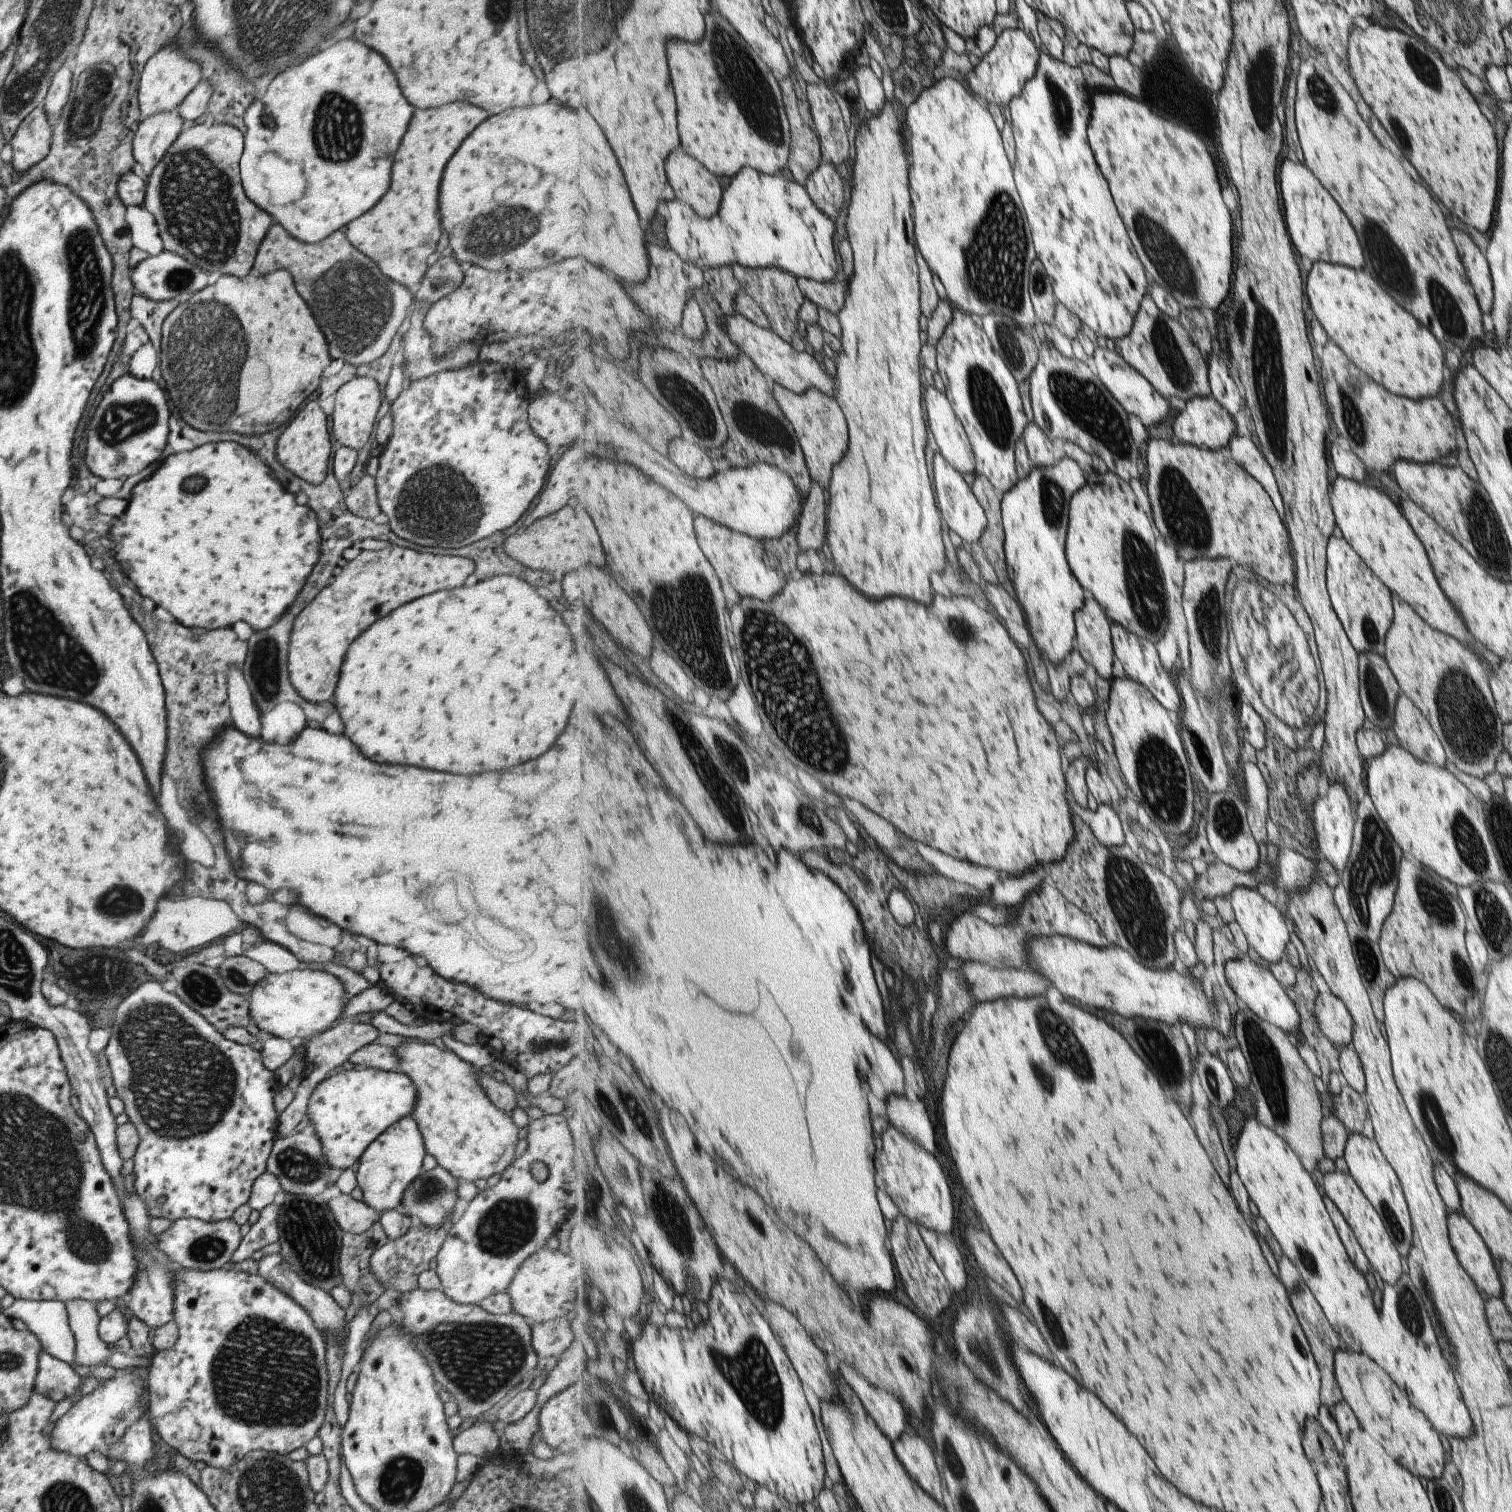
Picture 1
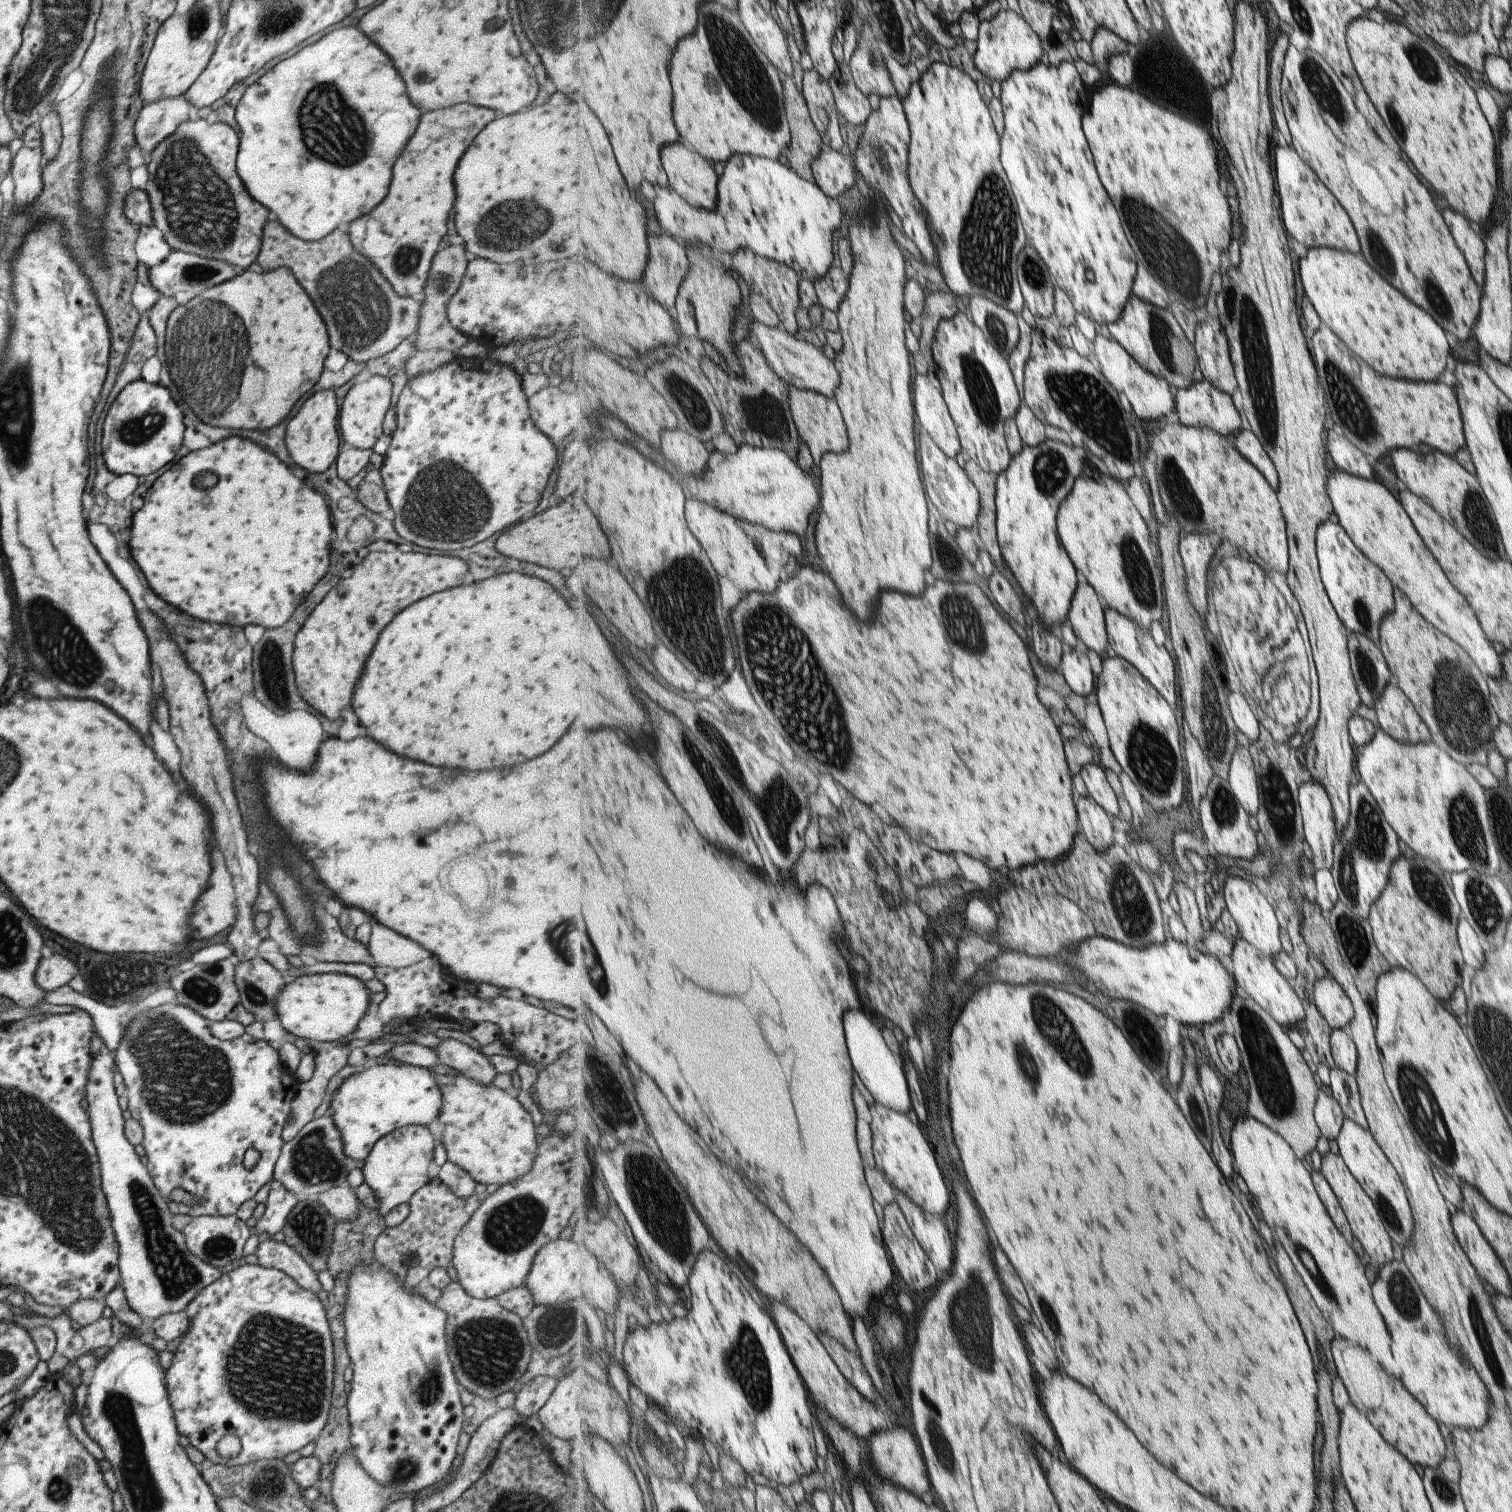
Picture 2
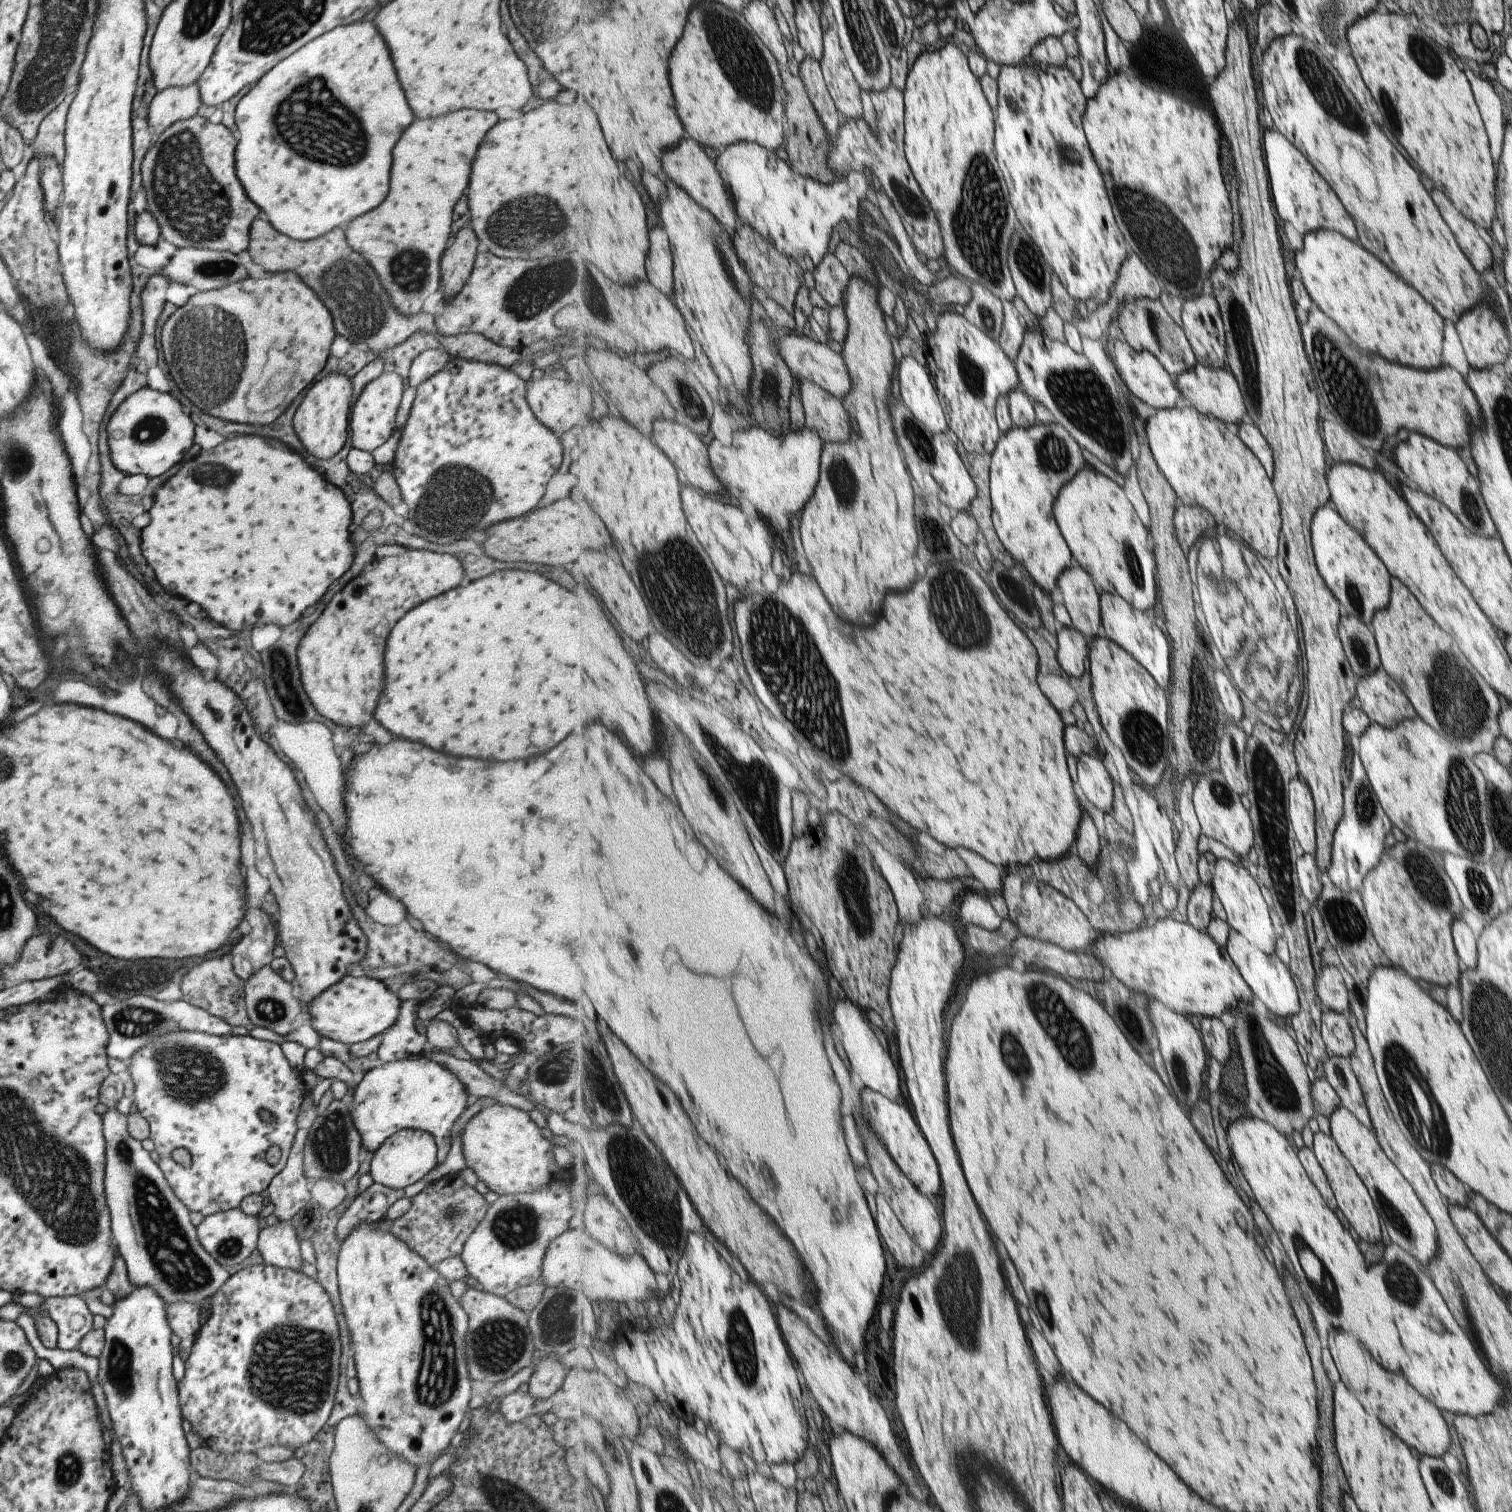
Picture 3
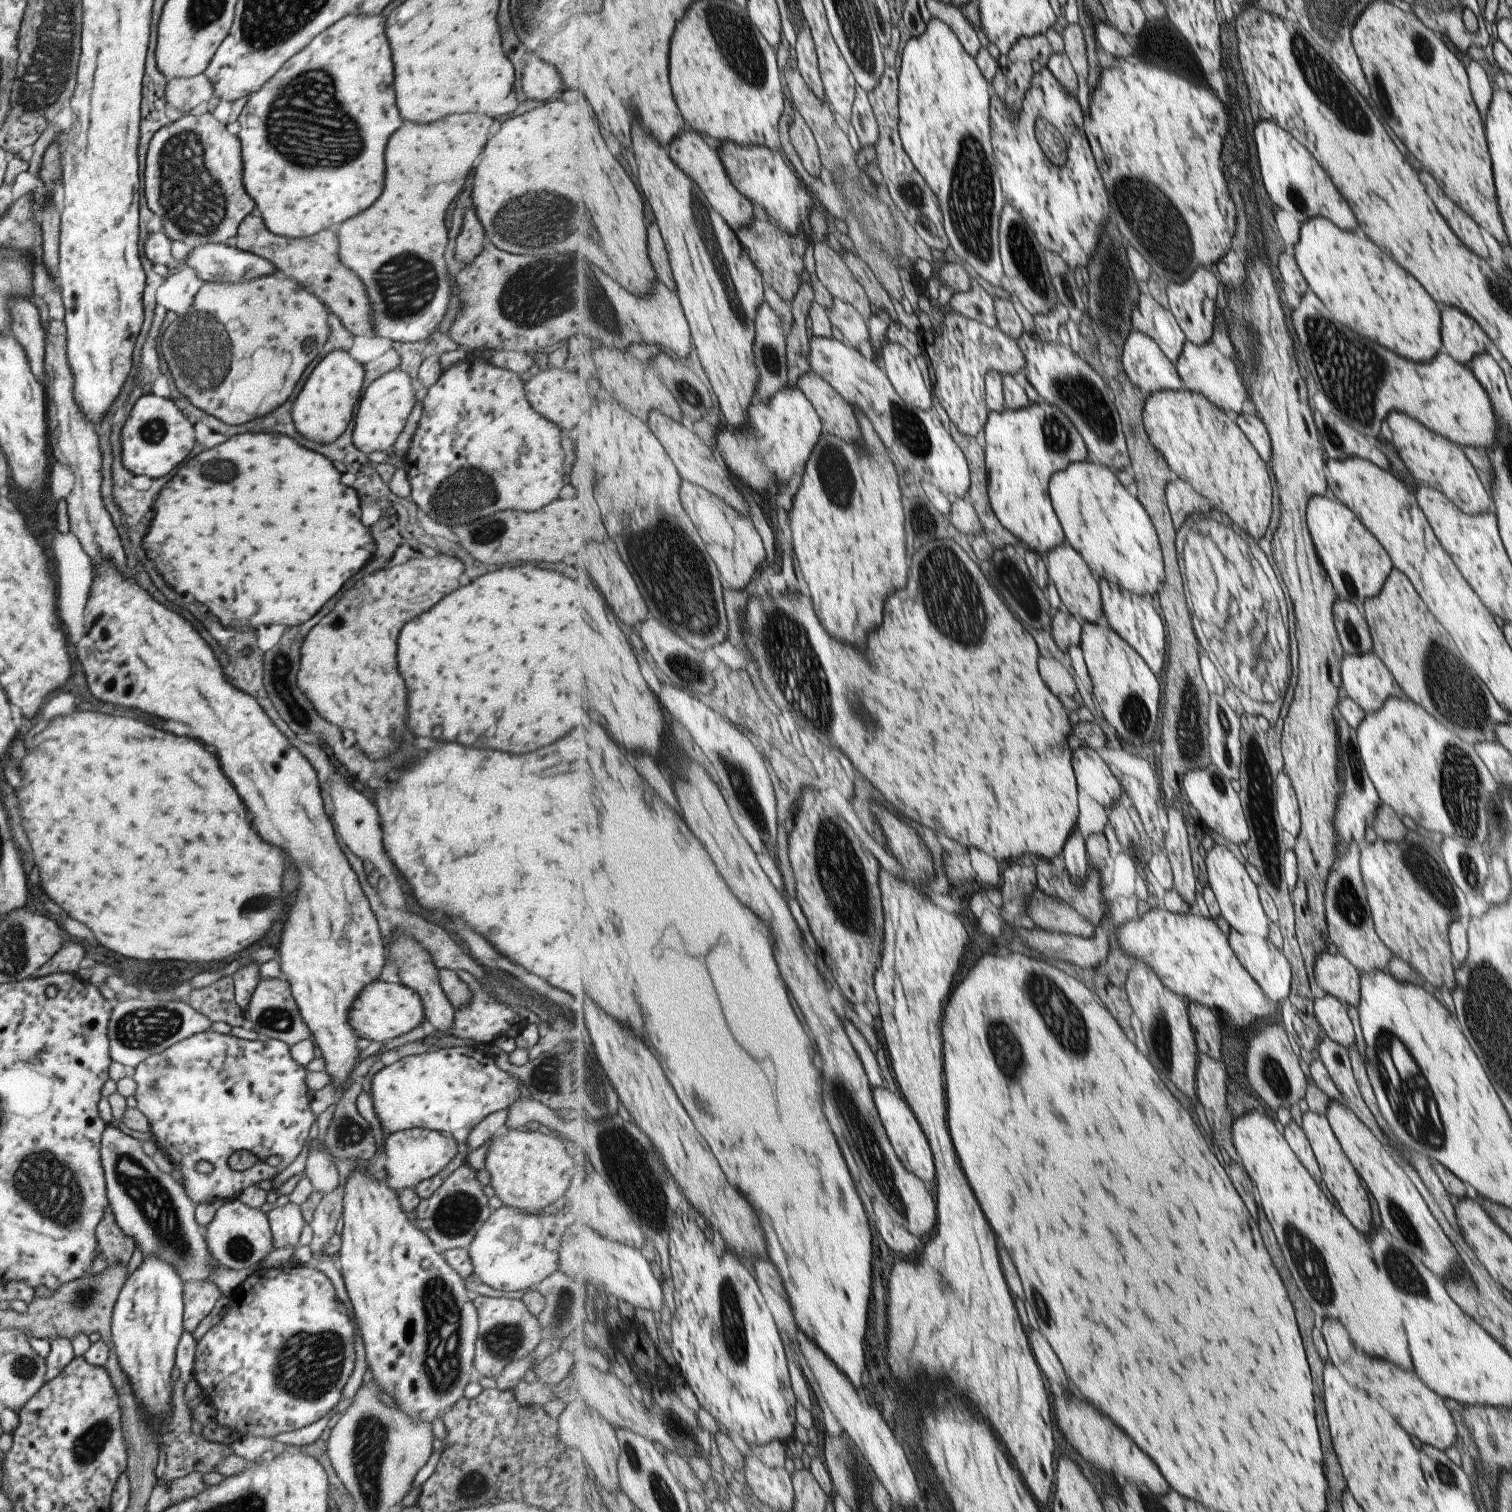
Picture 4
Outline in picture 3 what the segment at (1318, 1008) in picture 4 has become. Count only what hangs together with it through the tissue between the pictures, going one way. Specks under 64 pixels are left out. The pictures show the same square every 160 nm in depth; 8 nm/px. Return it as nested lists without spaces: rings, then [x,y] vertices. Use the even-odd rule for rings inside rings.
[[[1333,1010],[1321,1014],[1320,1036],[1327,1055],[1348,1058],[1353,1053],[1354,1041],[1346,1015]]]

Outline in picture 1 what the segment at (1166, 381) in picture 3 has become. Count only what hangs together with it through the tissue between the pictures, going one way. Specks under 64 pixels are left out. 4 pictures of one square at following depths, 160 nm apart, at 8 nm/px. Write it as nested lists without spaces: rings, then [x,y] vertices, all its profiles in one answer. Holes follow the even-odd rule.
[[[1097,347],[1093,354],[1094,364],[1099,378],[1109,389],[1109,392],[1121,403],[1129,416],[1138,416],[1147,427],[1163,422],[1169,414],[1169,401],[1145,378],[1135,370],[1116,350]]]

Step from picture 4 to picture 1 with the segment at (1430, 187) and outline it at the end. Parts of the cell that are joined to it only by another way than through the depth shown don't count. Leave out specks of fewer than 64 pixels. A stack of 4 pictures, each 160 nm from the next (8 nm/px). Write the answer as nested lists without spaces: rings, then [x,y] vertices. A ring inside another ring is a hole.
[[[1457,226],[1455,230],[1451,230],[1451,238],[1453,238],[1453,244],[1455,244],[1457,254],[1459,254],[1459,258],[1461,258],[1461,264],[1463,264],[1463,268],[1465,268],[1467,280],[1473,287],[1475,300],[1478,302],[1481,314],[1490,314],[1490,310],[1492,309],[1492,280],[1490,279],[1490,270],[1488,269],[1484,254],[1481,254],[1467,234],[1457,232]]]

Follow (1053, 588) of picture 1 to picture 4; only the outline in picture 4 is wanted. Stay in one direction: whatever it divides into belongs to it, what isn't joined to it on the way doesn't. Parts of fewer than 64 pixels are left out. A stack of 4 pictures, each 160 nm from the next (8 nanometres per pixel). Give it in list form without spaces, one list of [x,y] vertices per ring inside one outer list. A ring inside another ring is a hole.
[[[1043,401],[1002,413],[990,411],[984,432],[988,493],[997,518],[1031,550],[1049,554],[1067,542],[1050,495],[1051,477],[1071,463],[1089,460],[1086,441],[1058,406]]]

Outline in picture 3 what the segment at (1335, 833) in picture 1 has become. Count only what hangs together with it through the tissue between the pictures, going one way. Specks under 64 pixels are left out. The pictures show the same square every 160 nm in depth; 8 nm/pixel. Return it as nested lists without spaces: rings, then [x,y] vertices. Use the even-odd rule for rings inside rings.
[[[1298,777],[1291,778],[1285,788],[1287,788],[1285,802],[1287,802],[1289,826],[1303,852],[1313,856],[1315,854],[1315,832],[1313,830],[1315,816],[1313,816],[1311,792],[1307,784]]]

